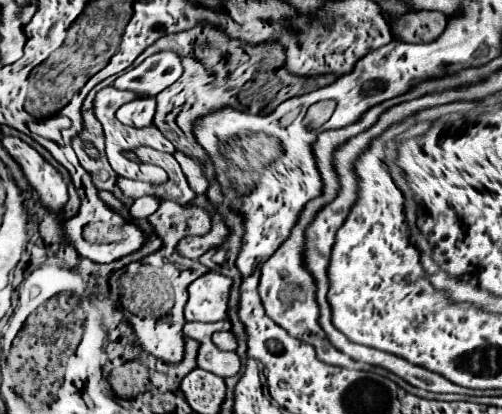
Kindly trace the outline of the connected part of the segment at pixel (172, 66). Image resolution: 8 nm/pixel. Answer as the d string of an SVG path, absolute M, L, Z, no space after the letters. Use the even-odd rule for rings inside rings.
M160 51L144 59L138 67L132 67L130 71L118 75L118 79L112 85L122 91L132 91L140 97L156 97L158 91L172 85L180 75L180 57L172 51ZM158 83L162 85L156 87Z

